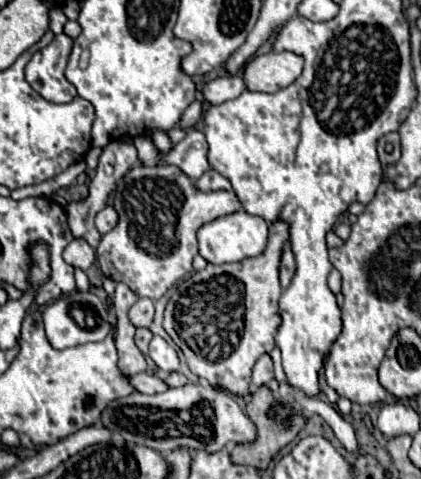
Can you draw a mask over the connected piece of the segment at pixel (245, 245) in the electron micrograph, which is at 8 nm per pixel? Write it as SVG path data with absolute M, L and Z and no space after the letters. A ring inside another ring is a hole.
M238 210L234 214L228 214L204 224L196 236L198 236L198 252L206 262L210 264L240 262L244 258L260 256L264 252L266 238L268 238L268 224L260 216L252 216L244 210Z

